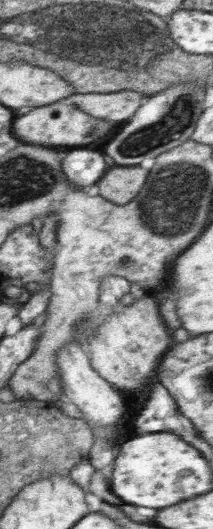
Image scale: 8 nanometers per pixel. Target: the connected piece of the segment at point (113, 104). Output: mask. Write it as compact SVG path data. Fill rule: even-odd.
M125 90L115 94L103 92L87 92L87 94L71 94L60 100L61 104L73 104L93 118L101 118L107 122L119 122L131 118L135 109L141 106L146 95L141 91Z

